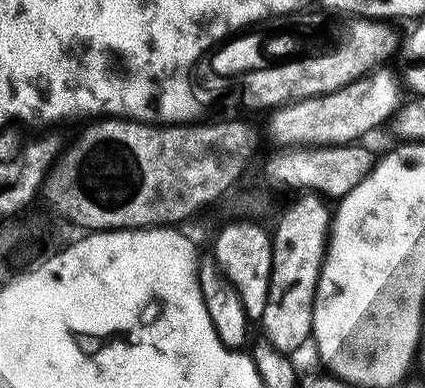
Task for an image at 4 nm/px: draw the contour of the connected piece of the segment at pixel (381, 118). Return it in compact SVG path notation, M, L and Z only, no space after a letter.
M379 67L369 77L348 83L340 91L279 105L269 114L270 137L278 147L321 147L357 142L369 129L385 126L400 104L398 87L389 68Z

